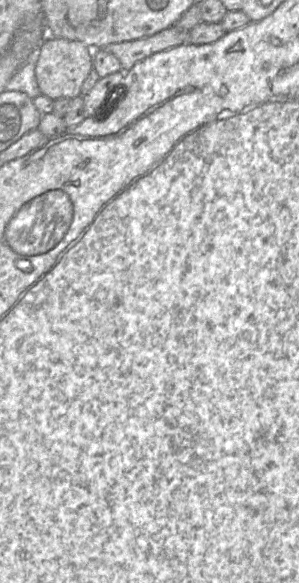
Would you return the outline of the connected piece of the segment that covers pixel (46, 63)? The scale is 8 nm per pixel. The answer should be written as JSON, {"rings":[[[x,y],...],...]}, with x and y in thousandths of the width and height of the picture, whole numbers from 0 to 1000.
{"rings":[[[157,62],[120,93],[117,130],[140,163],[191,172],[271,165],[271,148],[311,117],[311,86],[254,69]]]}

